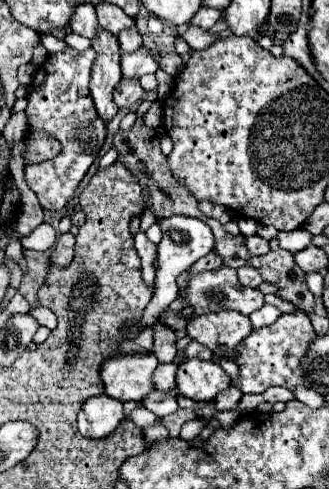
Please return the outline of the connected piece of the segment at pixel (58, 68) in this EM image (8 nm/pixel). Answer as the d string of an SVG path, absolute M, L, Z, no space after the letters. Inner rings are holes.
M65 49L53 59L45 59L31 83L29 89L29 105L25 109L29 127L35 131L47 131L51 133L61 145L63 153L57 155L51 161L45 161L41 165L27 165L25 167L25 181L35 191L39 203L43 209L49 211L61 211L73 197L77 185L89 171L91 163L97 159L97 153L107 137L107 125L105 121L95 113L95 105L91 101L89 91L89 71L95 61L97 53L95 49L87 51L75 51Z

